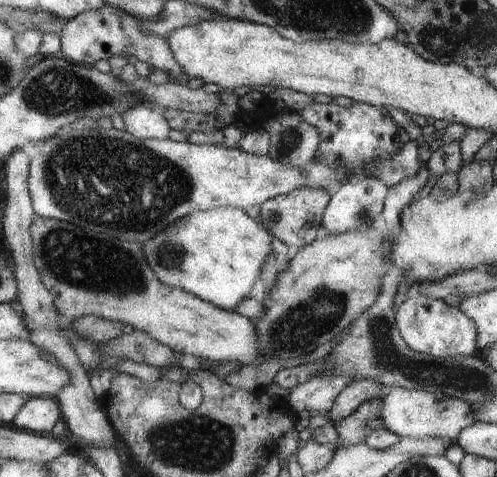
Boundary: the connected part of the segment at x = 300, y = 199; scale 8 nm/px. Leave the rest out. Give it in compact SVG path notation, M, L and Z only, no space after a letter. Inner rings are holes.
M296 188L288 194L274 196L263 202L259 215L262 224L266 224L266 228L270 228L270 232L274 232L276 238L282 240L288 247L296 246L301 249L318 238L316 236L318 228L324 225L325 211L332 198L328 190L322 188Z

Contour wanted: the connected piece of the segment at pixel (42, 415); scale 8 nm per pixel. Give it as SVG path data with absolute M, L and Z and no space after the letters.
M29 397L14 417L13 424L33 433L50 435L64 411L55 397Z

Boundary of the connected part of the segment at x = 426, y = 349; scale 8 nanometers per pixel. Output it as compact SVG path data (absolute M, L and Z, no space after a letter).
M412 296L395 310L396 324L401 337L414 352L435 357L470 356L478 347L478 327L465 312L446 304L442 299Z

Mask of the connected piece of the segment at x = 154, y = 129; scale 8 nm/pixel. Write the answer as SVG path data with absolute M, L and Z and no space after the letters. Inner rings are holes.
M139 103L124 112L123 118L124 128L129 133L134 133L140 139L160 139L168 137L170 125L164 118L159 108L155 108L148 103Z

